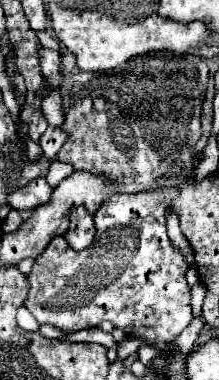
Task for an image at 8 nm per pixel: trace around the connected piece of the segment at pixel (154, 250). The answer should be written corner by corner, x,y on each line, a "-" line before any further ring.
179,186
155,188
151,192
137,194
115,194
95,212
97,236
89,248
73,250
63,236
51,240
43,256
35,260
35,266
29,274
31,290
25,306
31,310
37,322
53,324
67,332
77,332
83,328
95,328
99,322
109,320
115,328
121,328
125,336
141,338
149,344
159,340
171,342
177,338
193,320
193,310
191,286
185,280
189,266
181,250
169,240
165,224
165,216
175,198
179,198

